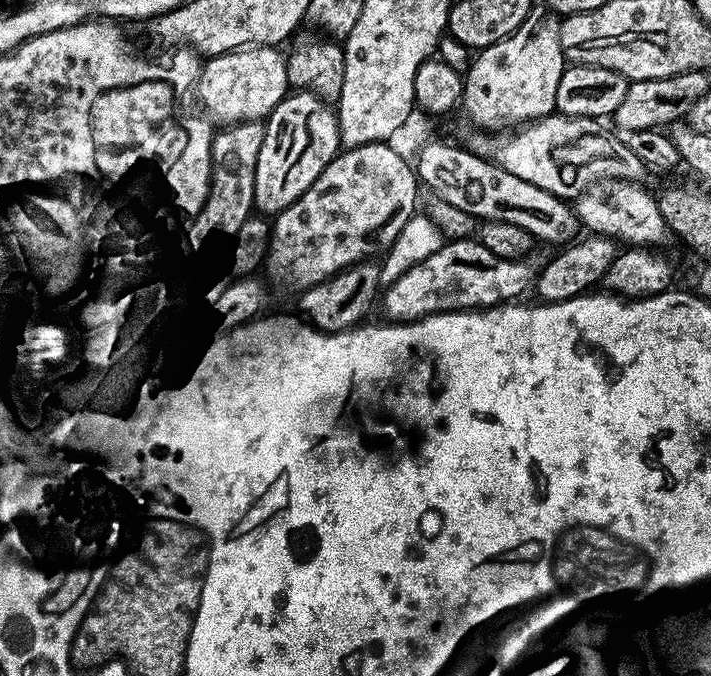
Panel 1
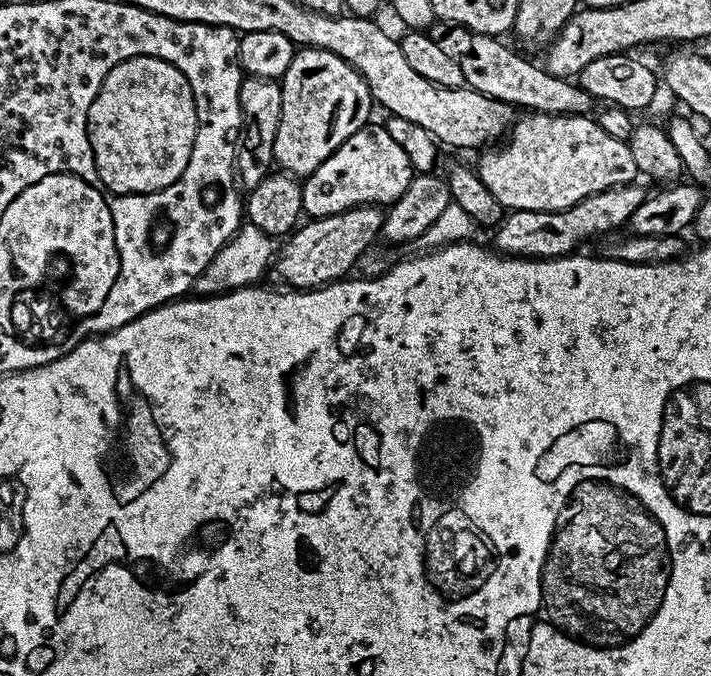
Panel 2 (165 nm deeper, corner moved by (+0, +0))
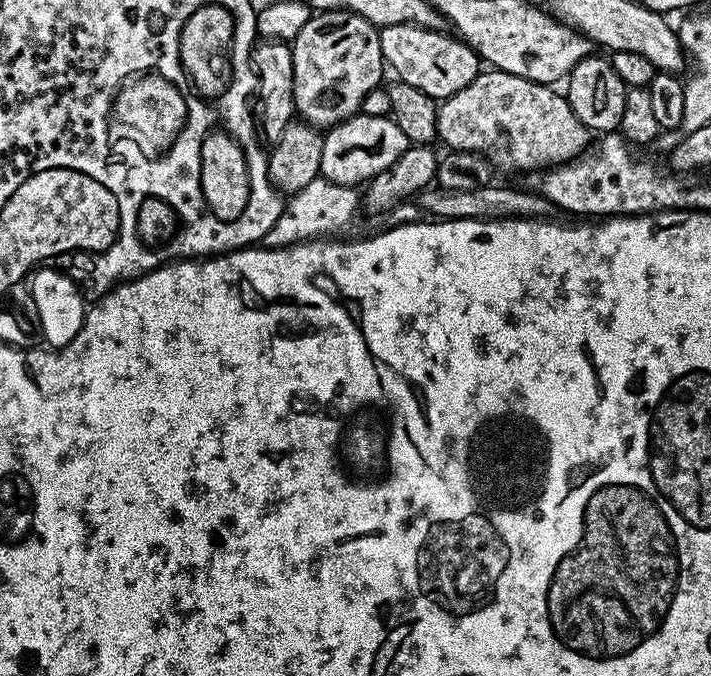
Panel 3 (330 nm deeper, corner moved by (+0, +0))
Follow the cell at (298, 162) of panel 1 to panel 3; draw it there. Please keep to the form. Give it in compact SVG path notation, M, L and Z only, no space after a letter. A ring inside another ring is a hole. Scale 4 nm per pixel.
M348 10L311 15L290 44L294 58L294 102L301 121L327 130L357 115L362 98L381 87L386 73L379 29Z

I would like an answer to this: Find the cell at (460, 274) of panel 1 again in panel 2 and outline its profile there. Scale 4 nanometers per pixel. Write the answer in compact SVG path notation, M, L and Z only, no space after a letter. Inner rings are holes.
M639 183L621 184L607 188L590 198L582 198L572 208L557 212L539 212L538 210L509 211L500 221L496 232L495 251L509 256L553 260L559 256L571 256L579 244L592 240L595 236L605 237L627 225L628 220L642 206L646 192L639 188ZM621 227L621 228L620 228ZM616 228L616 229L615 229ZM608 232L608 233L606 233Z

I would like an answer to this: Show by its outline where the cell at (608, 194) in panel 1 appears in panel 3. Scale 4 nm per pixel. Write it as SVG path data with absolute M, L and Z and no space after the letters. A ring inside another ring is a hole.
M495 70L481 71L474 82L470 82L470 86L442 101L436 110L436 135L449 144L447 147L451 151L475 152L483 156L493 169L527 174L535 174L574 160L590 144L590 131L578 120L563 91Z

